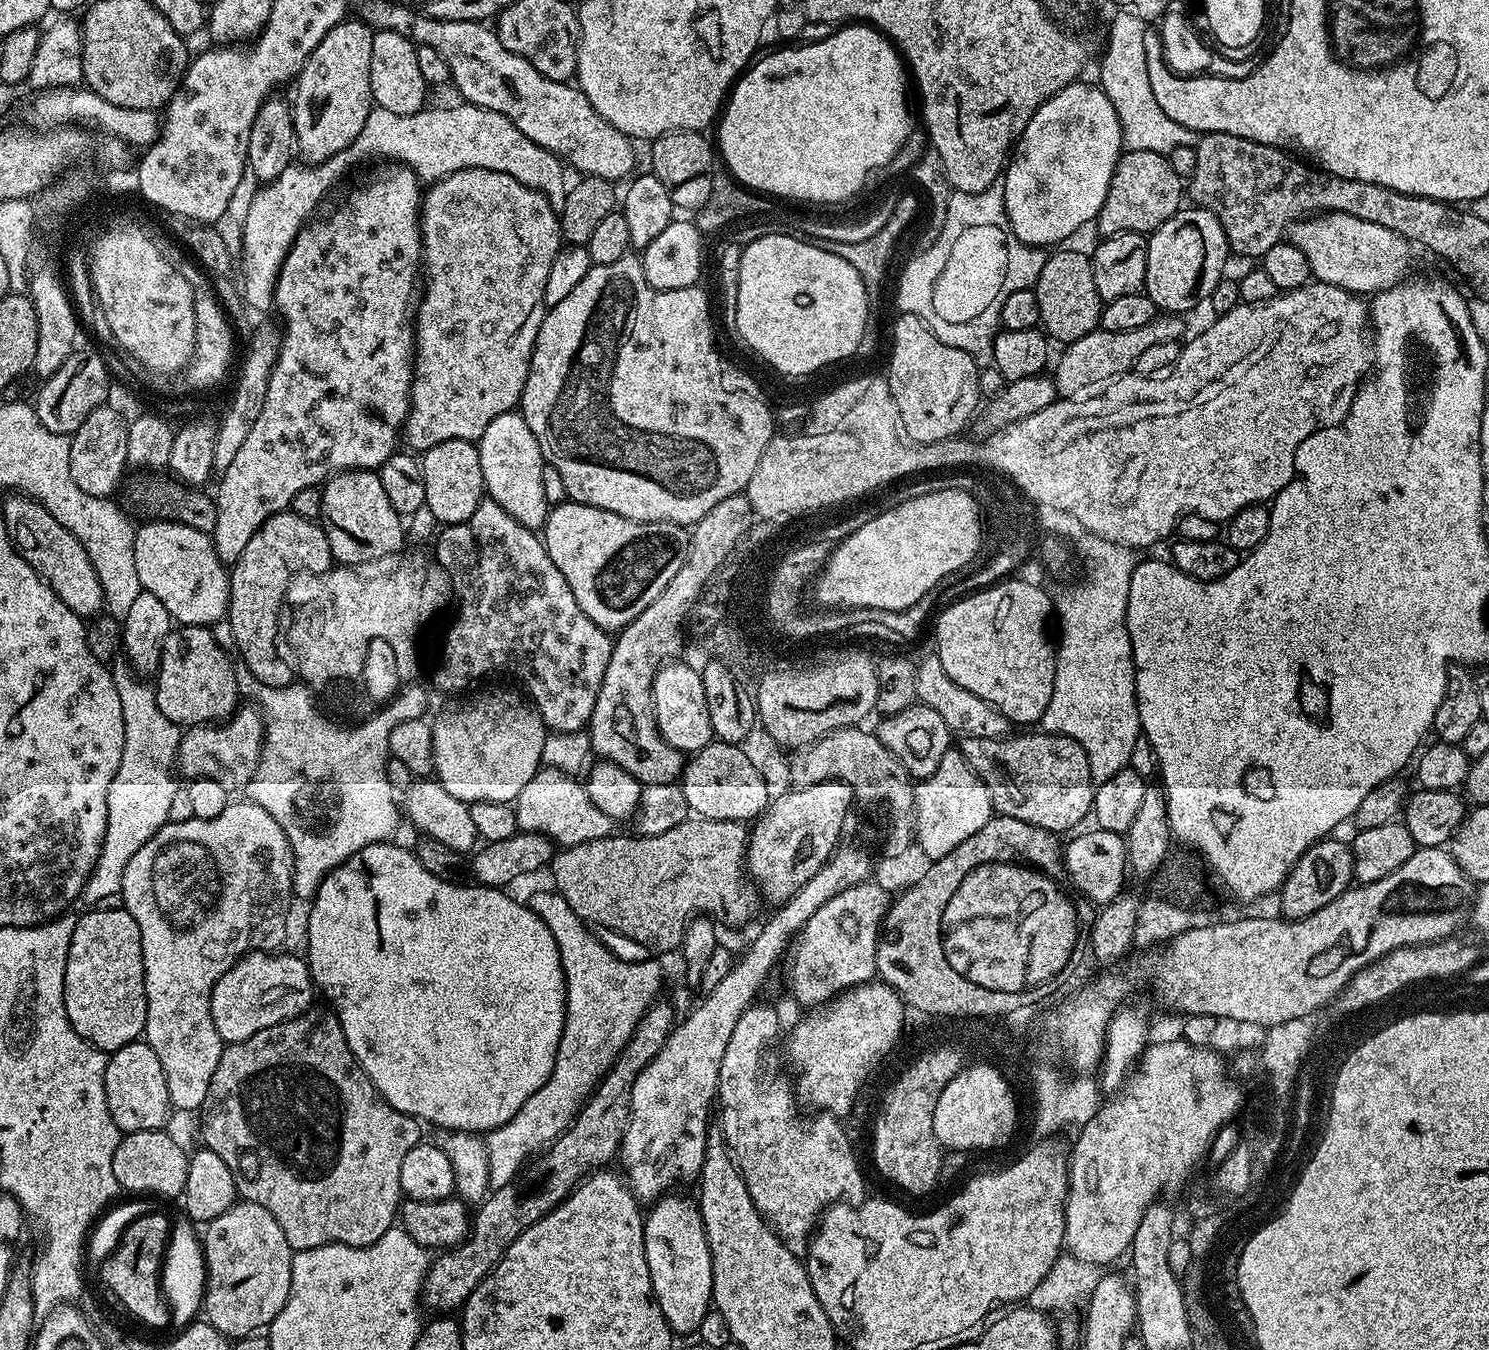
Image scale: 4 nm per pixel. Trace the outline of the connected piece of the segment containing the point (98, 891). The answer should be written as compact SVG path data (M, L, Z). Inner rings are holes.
M113 663L110 671L116 679L118 699L122 701L126 738L122 746L122 762L118 762L118 774L114 774L110 794L106 798L108 817L102 854L98 854L98 862L82 893L83 903L88 903L88 906L100 906L111 901L108 900L111 896L120 896L122 874L126 874L130 858L134 858L134 854L138 854L138 850L142 850L142 846L146 846L146 842L150 842L150 838L169 823L172 807L176 804L177 777L174 769L182 735L181 725L170 722L170 718L158 710L155 687L147 679L134 678L127 663Z

